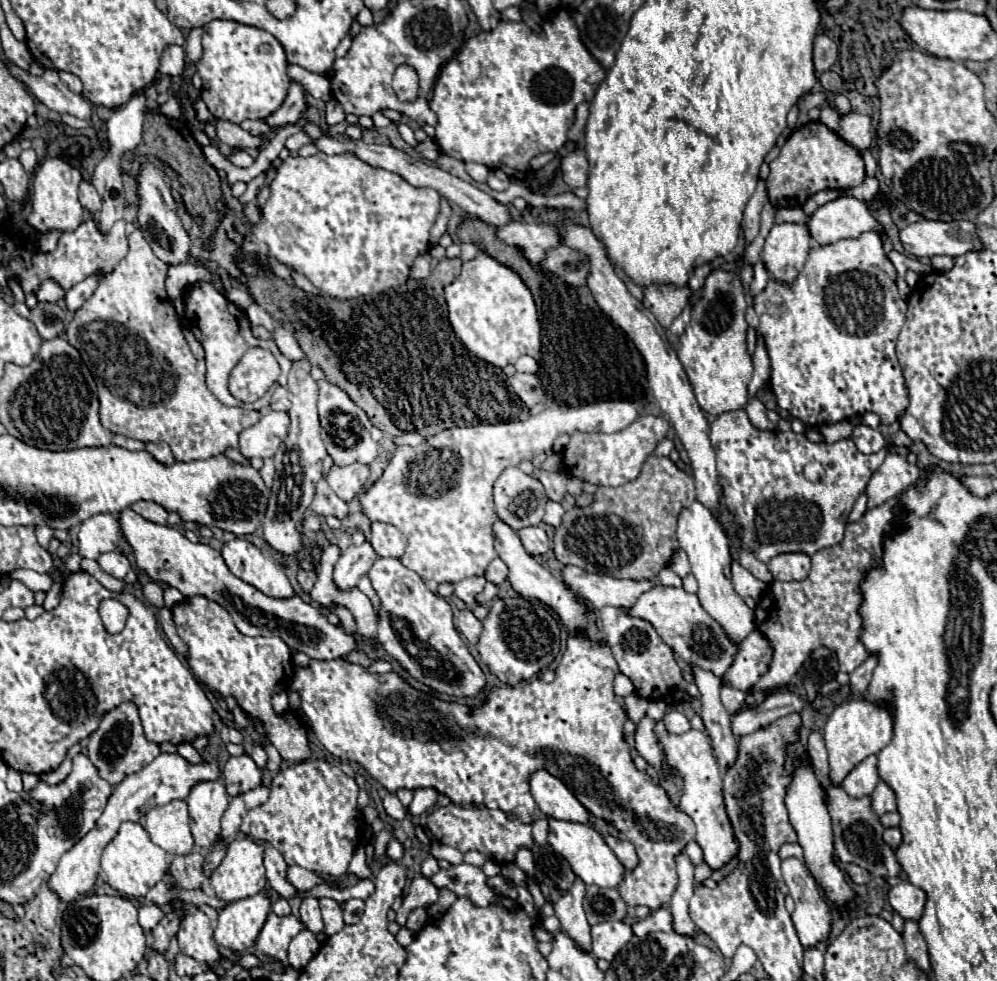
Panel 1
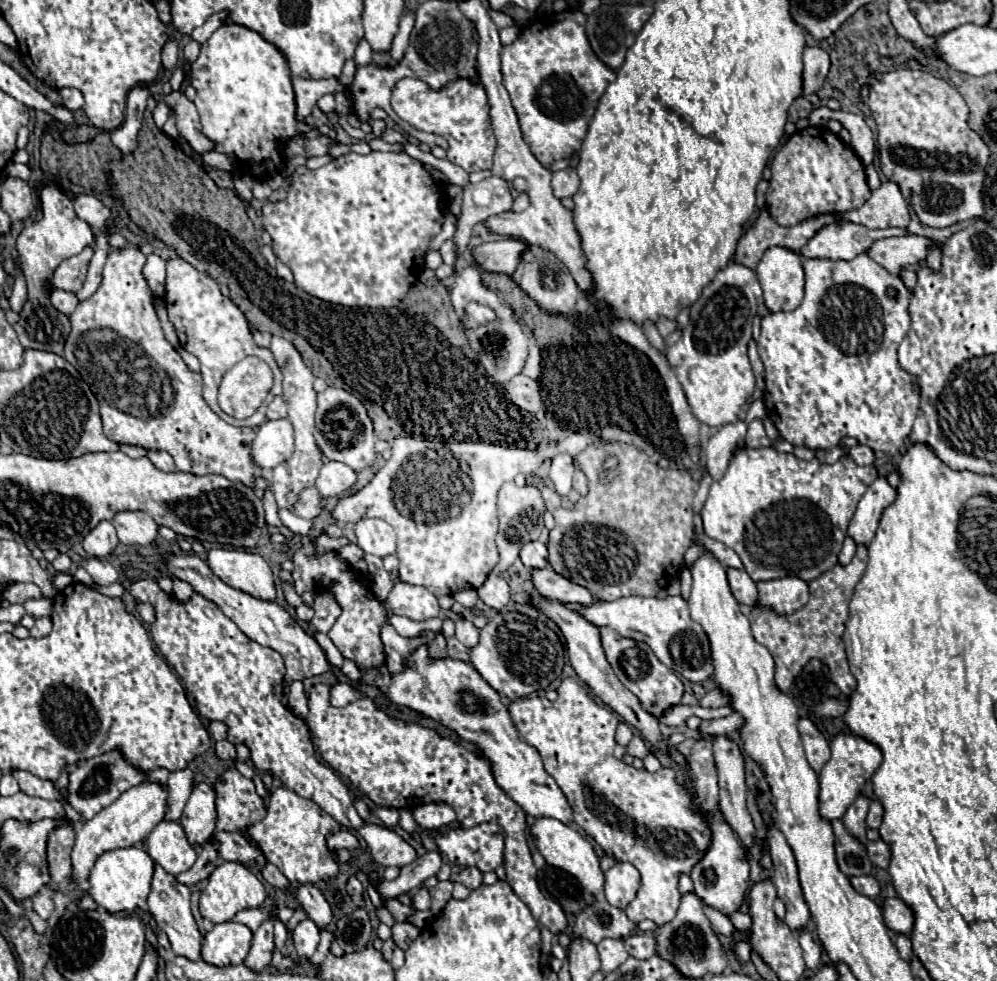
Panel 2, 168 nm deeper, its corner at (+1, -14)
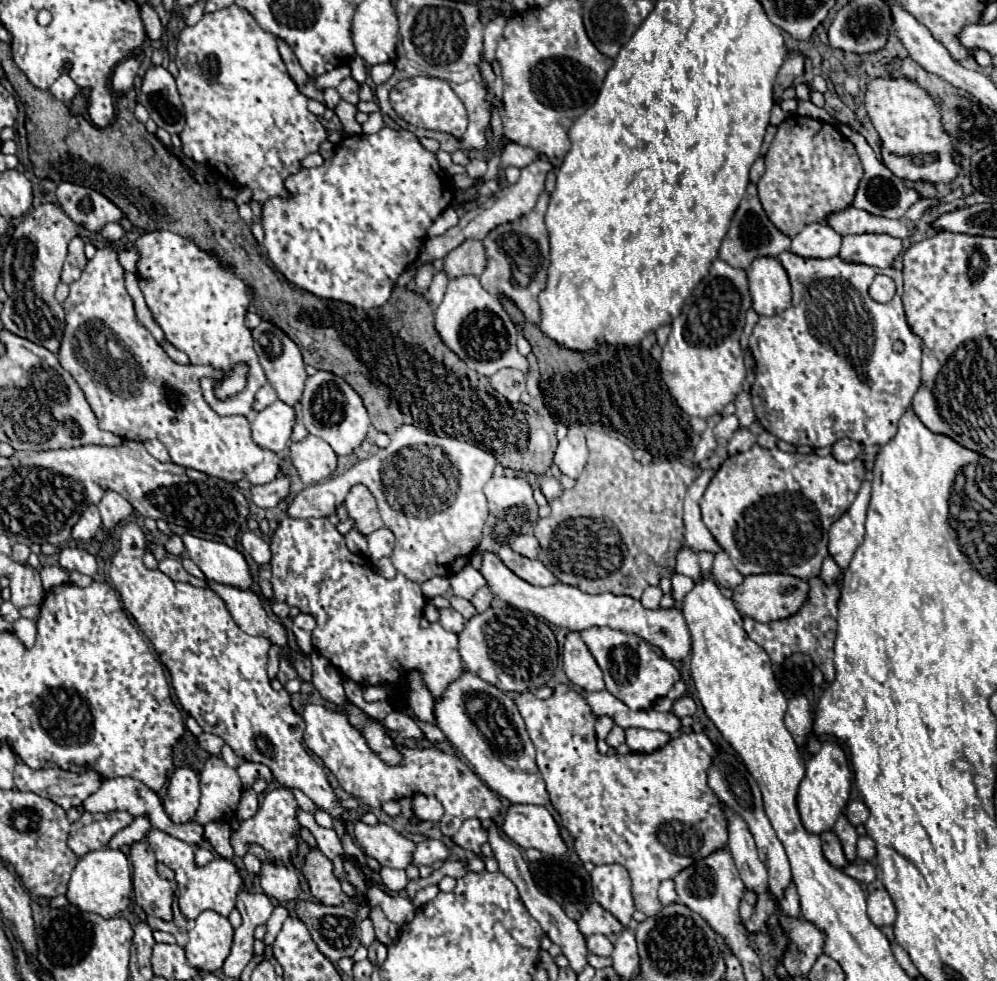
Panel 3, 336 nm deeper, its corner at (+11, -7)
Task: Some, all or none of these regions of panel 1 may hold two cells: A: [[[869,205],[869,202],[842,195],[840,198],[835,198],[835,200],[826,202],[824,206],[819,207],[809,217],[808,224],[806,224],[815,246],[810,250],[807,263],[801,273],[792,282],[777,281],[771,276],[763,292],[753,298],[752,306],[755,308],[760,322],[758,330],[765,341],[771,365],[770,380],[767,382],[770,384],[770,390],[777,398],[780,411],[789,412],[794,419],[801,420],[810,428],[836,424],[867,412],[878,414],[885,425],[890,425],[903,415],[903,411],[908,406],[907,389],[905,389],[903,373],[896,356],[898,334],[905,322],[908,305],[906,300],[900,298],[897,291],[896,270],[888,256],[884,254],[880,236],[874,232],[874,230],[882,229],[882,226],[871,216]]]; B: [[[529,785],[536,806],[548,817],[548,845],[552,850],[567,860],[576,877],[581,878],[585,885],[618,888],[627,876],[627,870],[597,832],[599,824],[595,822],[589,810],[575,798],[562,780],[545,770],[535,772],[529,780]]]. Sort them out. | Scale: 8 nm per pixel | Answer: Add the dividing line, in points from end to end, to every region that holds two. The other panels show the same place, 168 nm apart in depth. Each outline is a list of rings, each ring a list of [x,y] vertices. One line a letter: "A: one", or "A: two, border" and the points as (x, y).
A: two, border (873, 231), (868, 230), (856, 237), (815, 245)
B: two, border (548, 818), (554, 817), (565, 821), (584, 823), (595, 829)

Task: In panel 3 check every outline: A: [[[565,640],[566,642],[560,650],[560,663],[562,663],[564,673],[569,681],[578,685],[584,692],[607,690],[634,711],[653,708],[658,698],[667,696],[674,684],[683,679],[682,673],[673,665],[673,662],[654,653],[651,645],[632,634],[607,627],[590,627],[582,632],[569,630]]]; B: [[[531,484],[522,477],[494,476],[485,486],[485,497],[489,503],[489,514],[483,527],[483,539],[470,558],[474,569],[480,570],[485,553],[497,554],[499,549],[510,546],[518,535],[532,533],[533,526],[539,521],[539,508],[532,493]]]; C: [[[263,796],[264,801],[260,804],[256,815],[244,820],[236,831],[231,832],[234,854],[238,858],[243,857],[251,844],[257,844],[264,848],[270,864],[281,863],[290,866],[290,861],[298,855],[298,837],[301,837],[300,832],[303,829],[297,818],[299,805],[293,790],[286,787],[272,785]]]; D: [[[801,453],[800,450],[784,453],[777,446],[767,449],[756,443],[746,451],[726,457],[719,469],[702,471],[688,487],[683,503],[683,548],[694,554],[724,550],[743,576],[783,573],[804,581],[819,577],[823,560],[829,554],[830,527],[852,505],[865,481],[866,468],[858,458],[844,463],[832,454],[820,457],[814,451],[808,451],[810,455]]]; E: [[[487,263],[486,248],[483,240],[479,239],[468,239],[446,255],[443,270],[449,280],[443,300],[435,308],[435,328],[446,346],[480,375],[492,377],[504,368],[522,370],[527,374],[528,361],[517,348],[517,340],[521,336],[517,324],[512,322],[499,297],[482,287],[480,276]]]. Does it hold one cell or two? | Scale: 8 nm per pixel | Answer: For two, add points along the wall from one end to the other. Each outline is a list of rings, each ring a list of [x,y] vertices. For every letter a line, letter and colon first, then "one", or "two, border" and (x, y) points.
A: two, border (581, 632), (581, 639), (598, 665), (606, 689)
B: one
C: one
D: two, border (717, 469), (705, 486), (698, 506), (701, 521), (723, 549)
E: two, border (479, 277), (476, 274), (466, 273), (449, 278)

